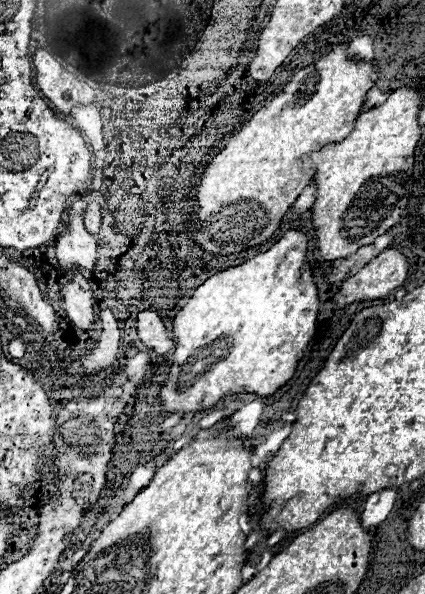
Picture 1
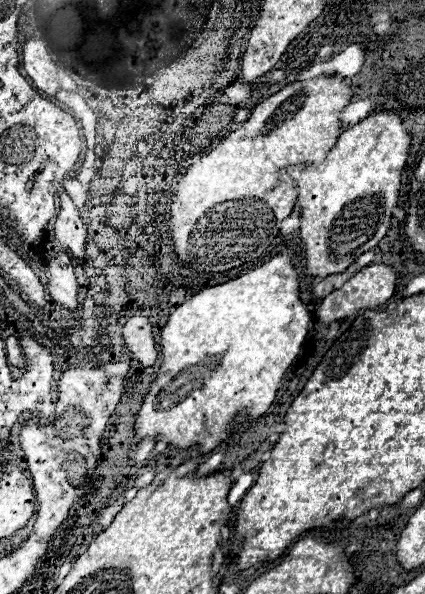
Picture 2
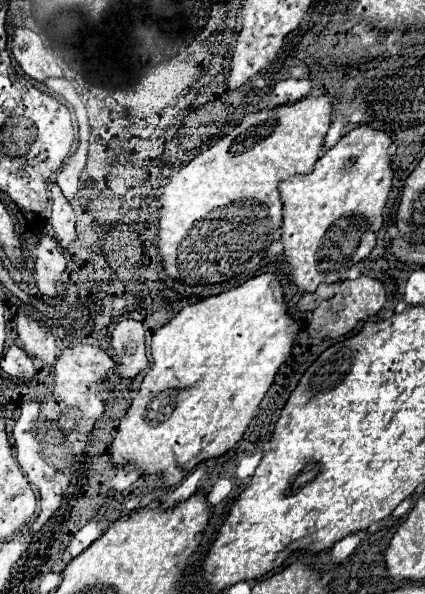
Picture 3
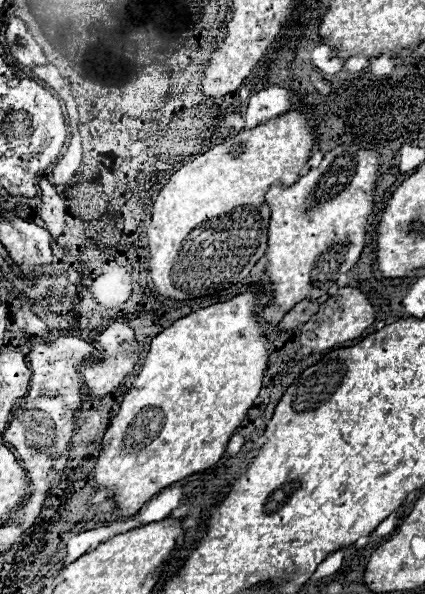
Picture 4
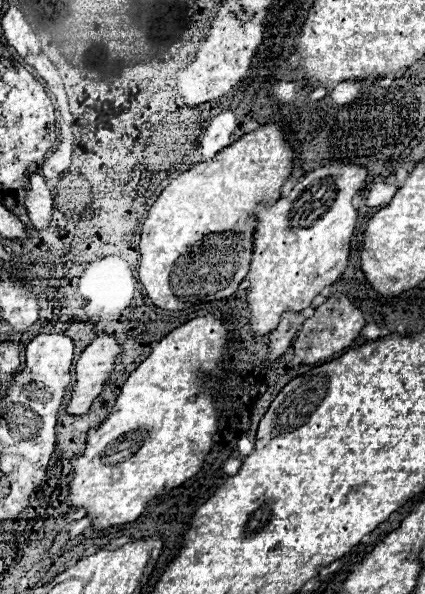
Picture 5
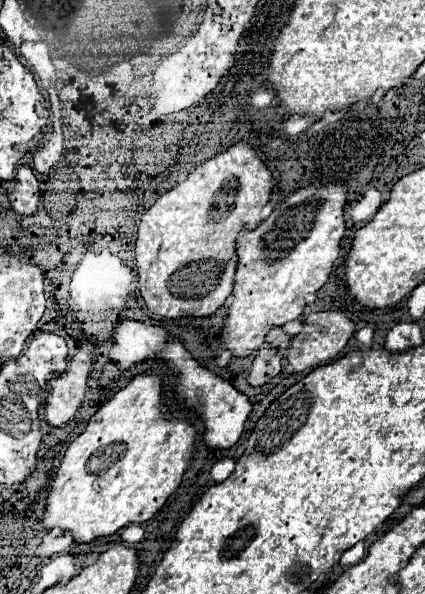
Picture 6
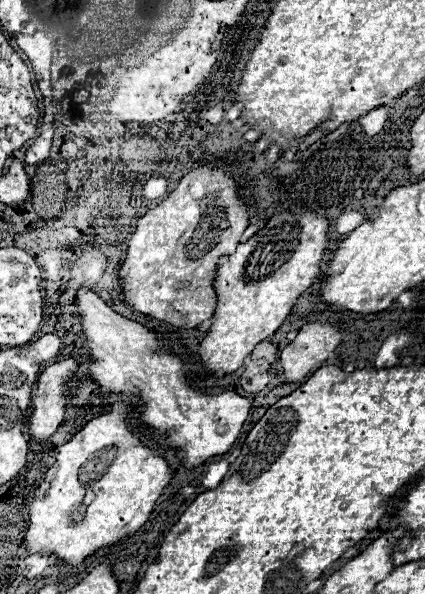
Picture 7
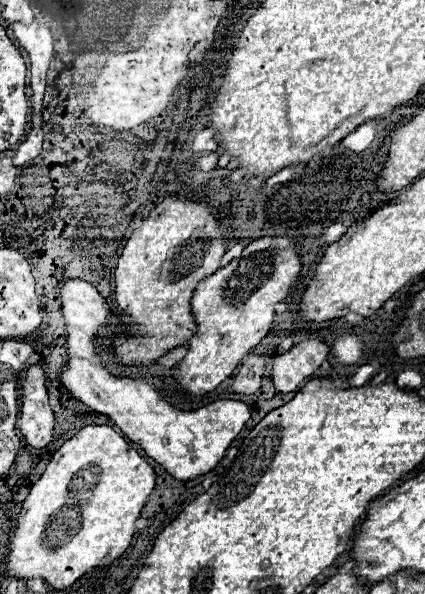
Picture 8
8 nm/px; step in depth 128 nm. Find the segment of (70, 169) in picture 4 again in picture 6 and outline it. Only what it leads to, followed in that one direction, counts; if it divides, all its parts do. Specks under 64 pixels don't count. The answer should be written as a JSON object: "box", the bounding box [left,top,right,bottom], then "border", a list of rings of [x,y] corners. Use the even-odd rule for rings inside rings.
{"box":[34,124,62,174],"border":[[[54,124],[54,130],[48,138],[48,142],[44,146],[40,146],[36,152],[34,152],[34,170],[46,174],[50,172],[50,168],[60,160],[62,156],[62,132],[58,128],[58,124]]]}

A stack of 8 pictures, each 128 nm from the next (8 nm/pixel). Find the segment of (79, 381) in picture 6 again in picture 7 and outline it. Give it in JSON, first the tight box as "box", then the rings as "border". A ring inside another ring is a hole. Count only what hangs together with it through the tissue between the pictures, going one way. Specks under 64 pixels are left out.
{"box":[28,358,78,442],"border":[[[74,358],[46,366],[38,376],[38,388],[32,400],[32,412],[28,416],[28,434],[36,442],[46,442],[62,424],[66,398],[64,390],[74,376],[78,364]]]}

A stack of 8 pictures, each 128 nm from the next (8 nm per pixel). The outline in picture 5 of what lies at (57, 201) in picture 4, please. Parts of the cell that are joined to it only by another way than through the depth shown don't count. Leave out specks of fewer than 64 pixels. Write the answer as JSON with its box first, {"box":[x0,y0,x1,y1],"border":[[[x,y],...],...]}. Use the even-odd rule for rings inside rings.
{"box":[24,174,52,228],"border":[[[40,174],[30,176],[30,186],[24,198],[24,208],[28,212],[34,228],[46,228],[52,216],[52,196]]]}

